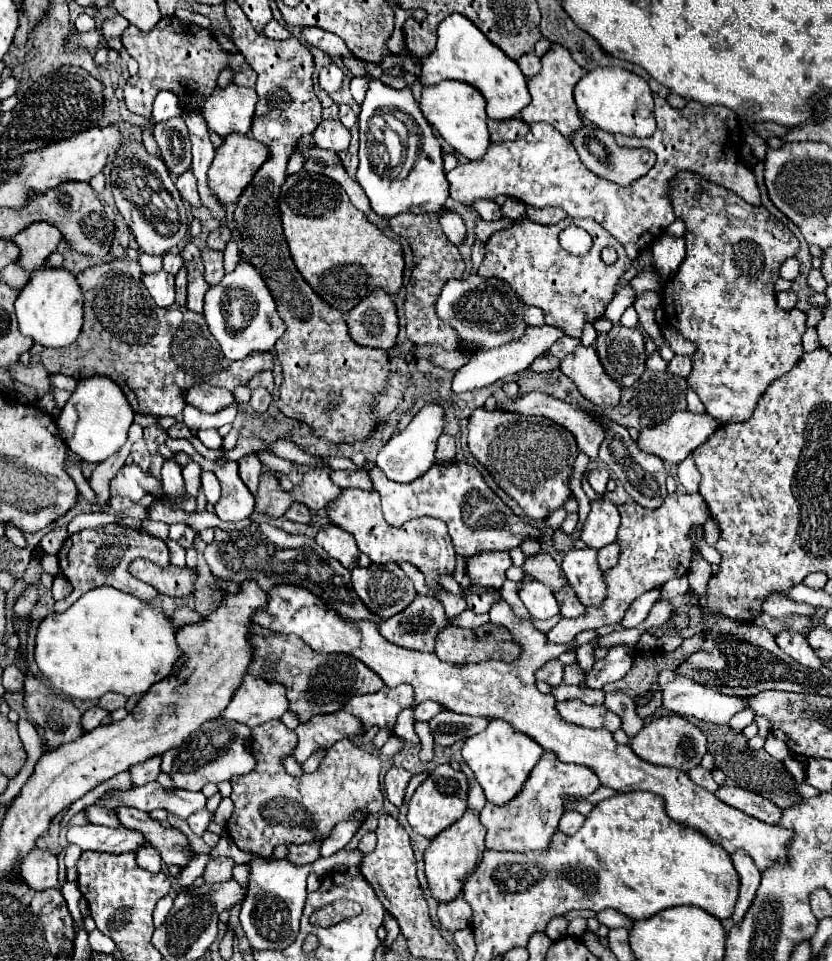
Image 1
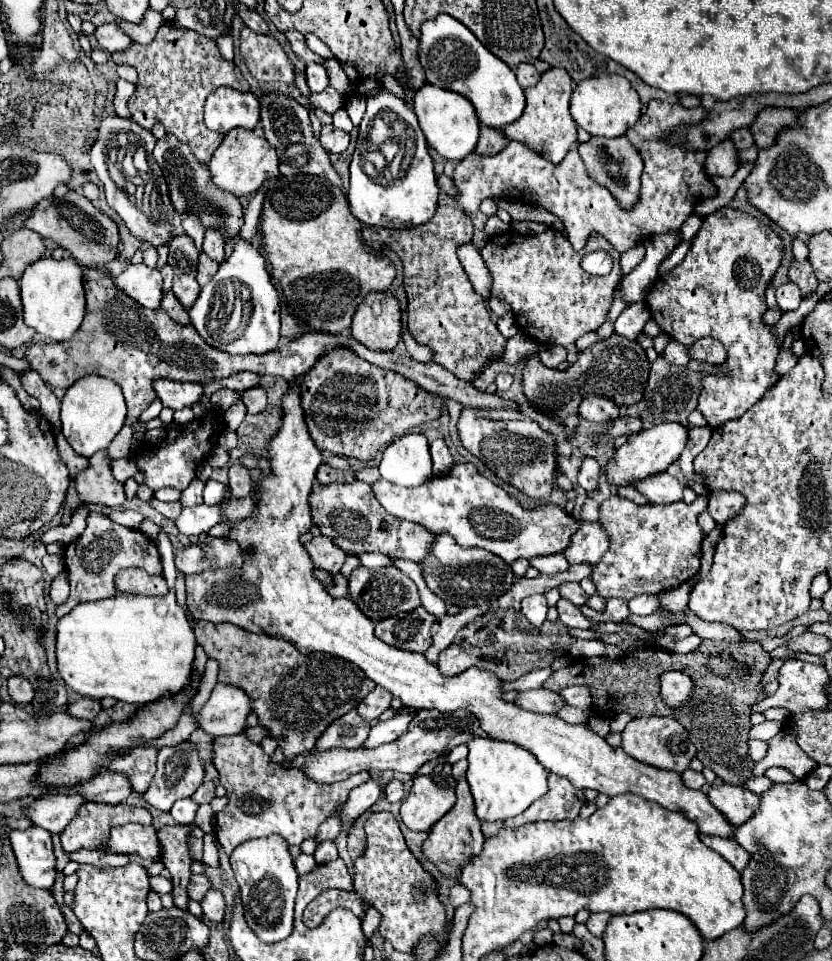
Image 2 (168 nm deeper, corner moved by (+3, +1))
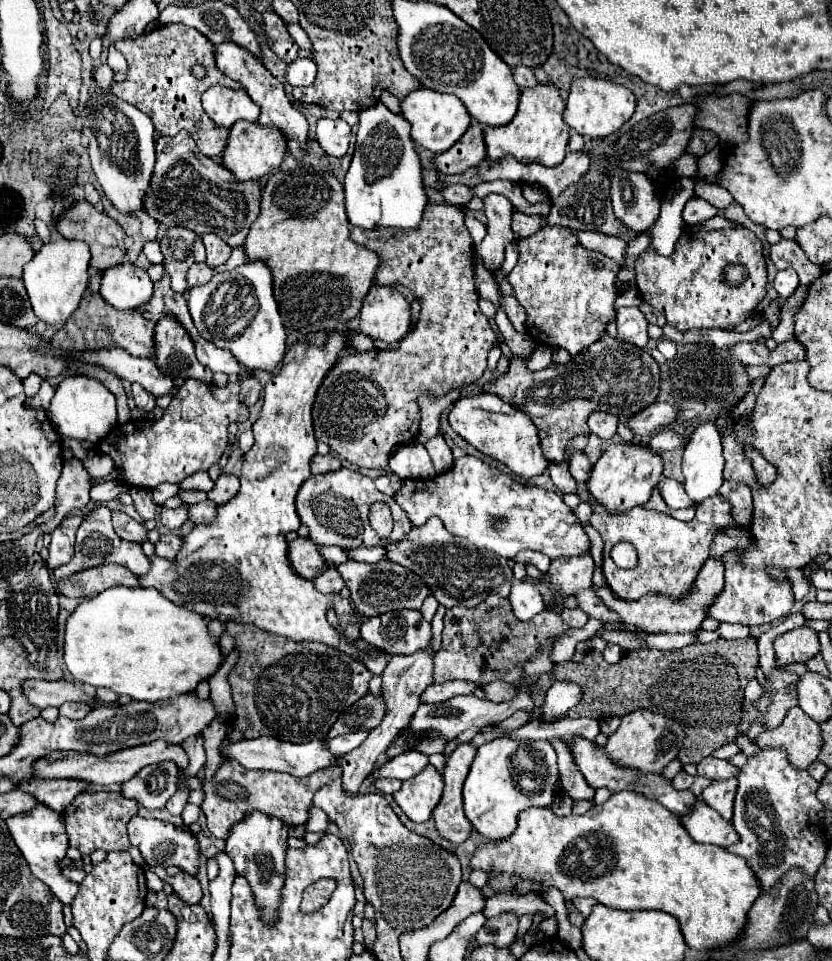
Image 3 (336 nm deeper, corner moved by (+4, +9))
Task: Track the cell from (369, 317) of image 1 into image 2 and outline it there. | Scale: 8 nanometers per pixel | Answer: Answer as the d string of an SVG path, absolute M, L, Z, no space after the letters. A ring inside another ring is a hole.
M370 292L358 306L352 326L352 338L370 350L394 350L400 340L400 304L390 292Z

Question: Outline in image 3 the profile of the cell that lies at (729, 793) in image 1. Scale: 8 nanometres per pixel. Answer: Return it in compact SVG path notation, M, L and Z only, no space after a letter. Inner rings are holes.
M713 780L701 794L703 802L709 804L713 810L717 810L725 820L731 820L733 816L733 800L735 800L737 780Z

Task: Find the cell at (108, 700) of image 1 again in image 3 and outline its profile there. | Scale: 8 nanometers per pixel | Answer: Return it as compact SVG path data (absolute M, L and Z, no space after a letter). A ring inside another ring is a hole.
M67 702L67 704L59 706L59 714L61 716L67 716L71 720L81 720L89 710L91 708L87 704L81 704L81 702L77 702L77 704L75 702Z

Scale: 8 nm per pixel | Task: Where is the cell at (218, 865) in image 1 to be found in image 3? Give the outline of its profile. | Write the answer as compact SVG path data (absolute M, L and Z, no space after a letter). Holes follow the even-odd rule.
M146 865L143 867L145 871L152 871L157 874L164 882L169 882L169 886L173 888L173 892L187 904L199 904L203 892L201 892L201 884L195 876L189 876L185 872L177 874L177 876L168 876L166 869L160 866L152 867Z

